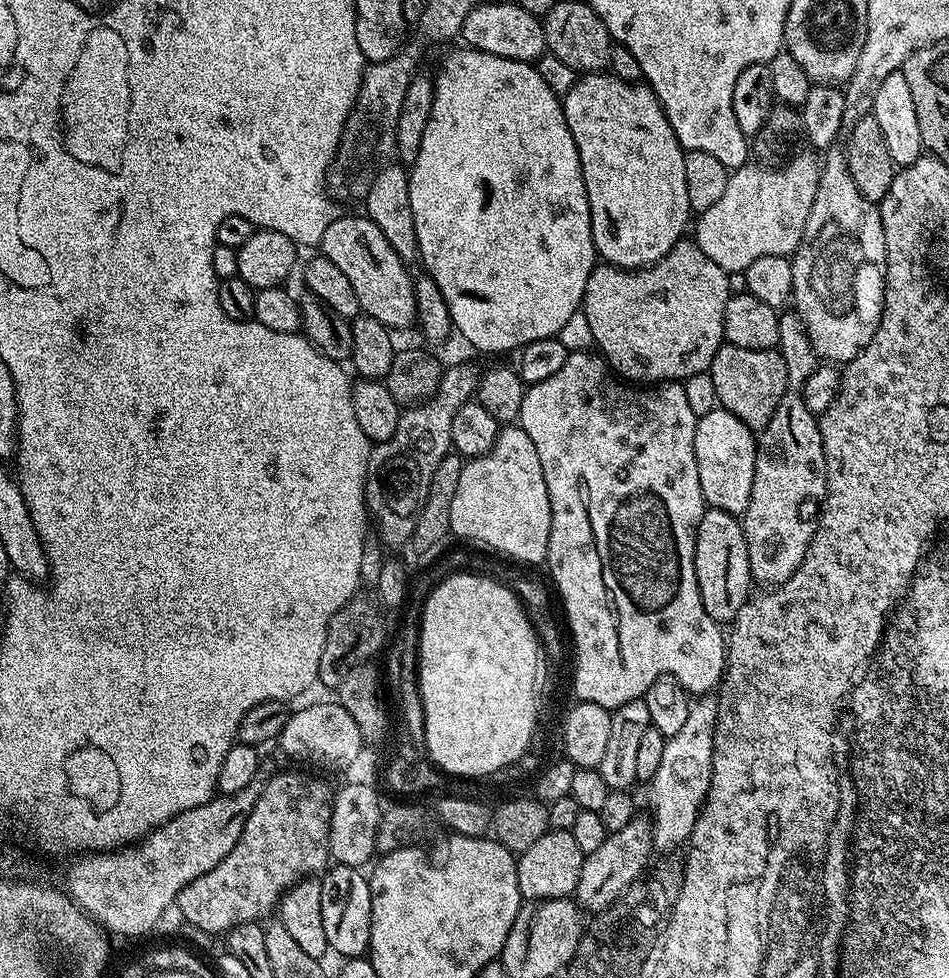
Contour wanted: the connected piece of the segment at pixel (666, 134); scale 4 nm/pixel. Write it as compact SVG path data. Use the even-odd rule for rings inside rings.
M602 71L581 75L574 87L562 97L562 103L564 105L566 126L570 126L570 134L578 146L578 158L582 166L582 178L586 186L586 198L590 202L592 237L594 238L597 257L603 263L614 265L615 268L631 268L635 270L646 268L649 264L656 264L666 254L670 254L672 247L687 233L684 232L687 228L689 231L690 220L688 224L688 216L691 217L693 215L690 198L686 198L686 162L684 161L686 150L678 142L678 138L666 118L664 108L660 104L660 99L652 93L652 89L648 87L647 83L619 80L619 78L609 74L607 71Z

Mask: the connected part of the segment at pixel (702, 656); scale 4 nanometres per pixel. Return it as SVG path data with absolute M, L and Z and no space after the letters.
M591 351L570 352L566 363L550 378L525 387L522 410L518 426L530 434L530 442L538 450L538 462L542 462L542 474L546 478L546 490L550 494L550 518L553 520L552 569L567 597L568 611L571 612L572 627L579 640L580 670L575 675L575 689L580 691L580 701L594 702L615 710L643 697L645 690L659 676L673 676L680 680L689 694L708 694L724 678L726 667L726 636L721 625L717 624L702 606L698 594L698 582L694 574L694 546L698 522L706 510L704 495L698 482L698 462L694 454L694 430L698 417L686 403L686 390L683 383L664 382L659 386L633 386L621 382L610 371L605 359Z

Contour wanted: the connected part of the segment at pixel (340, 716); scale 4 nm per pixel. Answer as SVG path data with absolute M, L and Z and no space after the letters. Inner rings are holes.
M339 702L308 704L291 713L282 730L278 747L296 760L317 764L320 768L348 768L360 756L362 741L358 726Z

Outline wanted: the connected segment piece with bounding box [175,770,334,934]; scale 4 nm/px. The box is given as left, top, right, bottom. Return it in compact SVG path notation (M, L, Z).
M277 771L258 798L254 810L250 810L250 818L246 818L242 838L238 838L234 850L230 850L230 854L226 854L226 858L222 858L222 862L218 862L214 870L206 870L202 878L194 878L194 882L190 882L190 886L186 886L178 894L175 907L180 908L184 915L183 923L193 924L211 934L226 934L239 924L263 921L277 911L285 890L299 880L307 880L323 873L330 864L328 843L333 795L331 787L328 789L322 781L315 780L304 772Z

